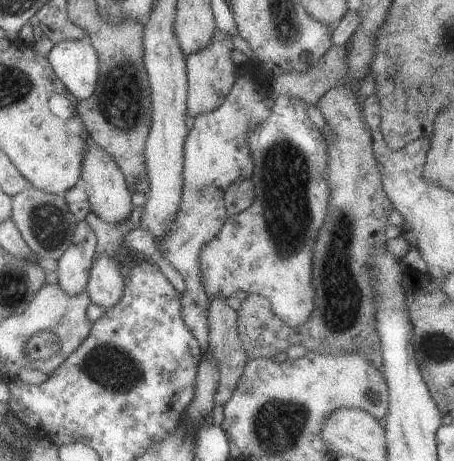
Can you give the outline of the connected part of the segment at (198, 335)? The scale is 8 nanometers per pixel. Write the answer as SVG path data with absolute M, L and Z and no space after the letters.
M249 72L239 74L225 96L223 104L211 112L193 118L191 130L187 131L183 144L183 190L181 202L171 222L171 228L159 240L159 252L184 280L185 290L181 294L181 318L189 332L199 343L201 354L208 351L208 304L209 296L203 288L199 268L199 250L206 242L215 238L228 218L224 206L225 188L231 182L250 178L253 160L249 152L247 132L261 124L271 114L273 98L267 96Z

